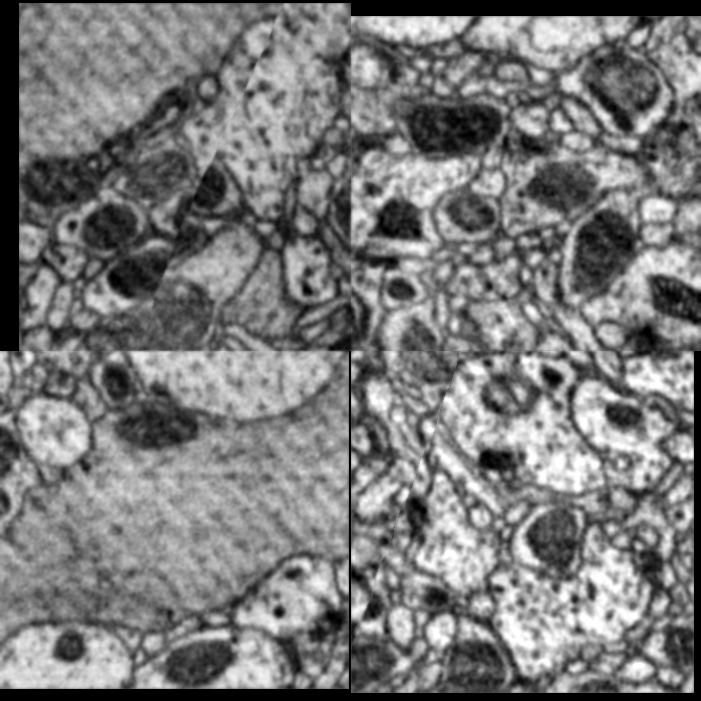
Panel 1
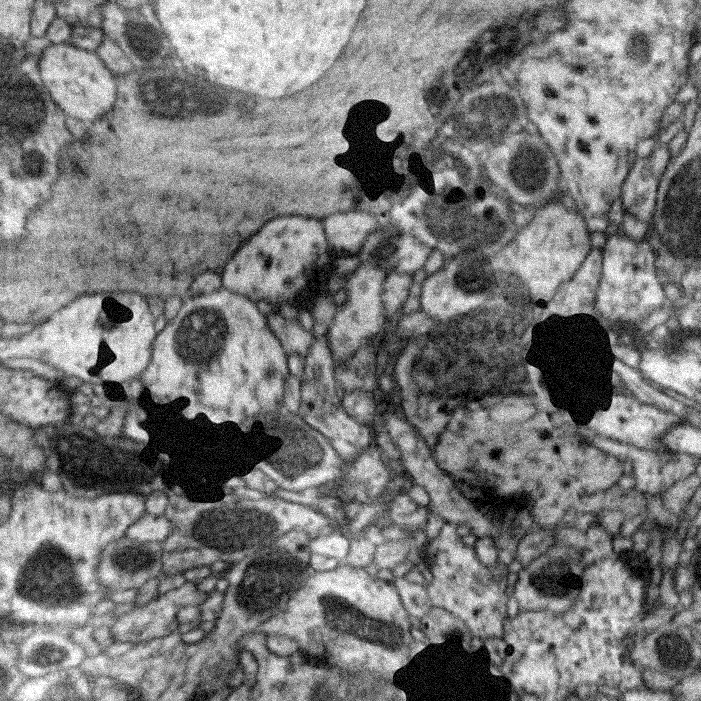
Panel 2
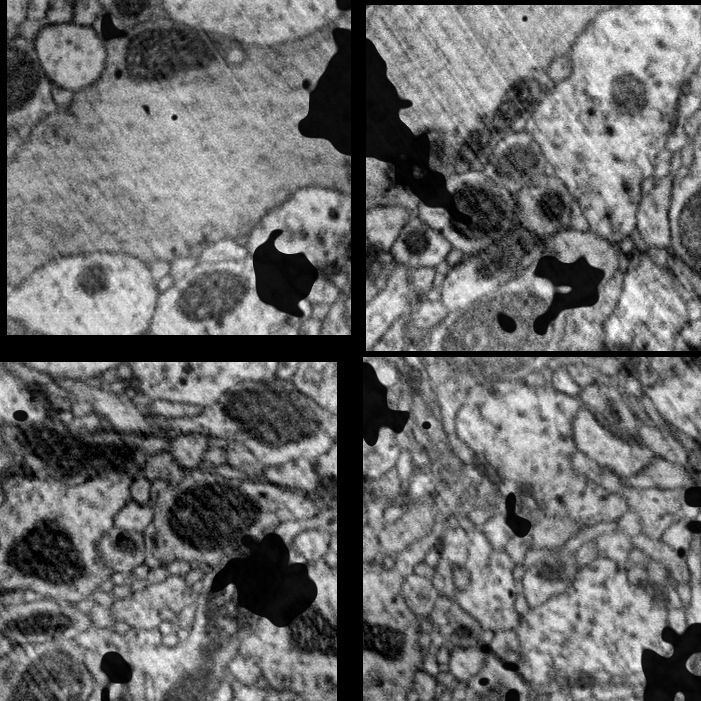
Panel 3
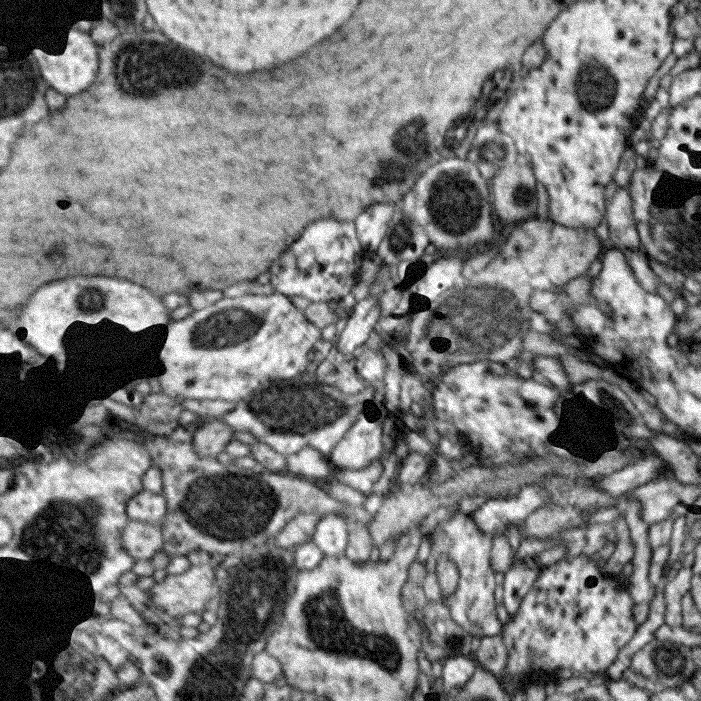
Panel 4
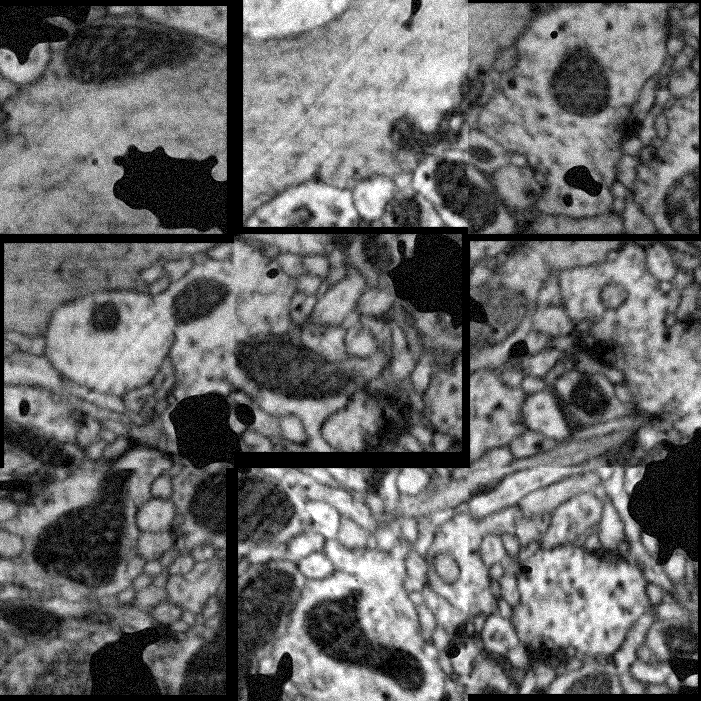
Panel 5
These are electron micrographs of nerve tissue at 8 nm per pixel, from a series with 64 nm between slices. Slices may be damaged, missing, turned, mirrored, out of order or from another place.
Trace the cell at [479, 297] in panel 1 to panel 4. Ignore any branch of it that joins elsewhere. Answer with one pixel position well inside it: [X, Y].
[180, 594]

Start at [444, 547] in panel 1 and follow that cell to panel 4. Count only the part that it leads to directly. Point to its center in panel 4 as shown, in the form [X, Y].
[475, 603]

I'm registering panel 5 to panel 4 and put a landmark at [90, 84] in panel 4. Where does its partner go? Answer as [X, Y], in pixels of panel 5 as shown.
[41, 75]

